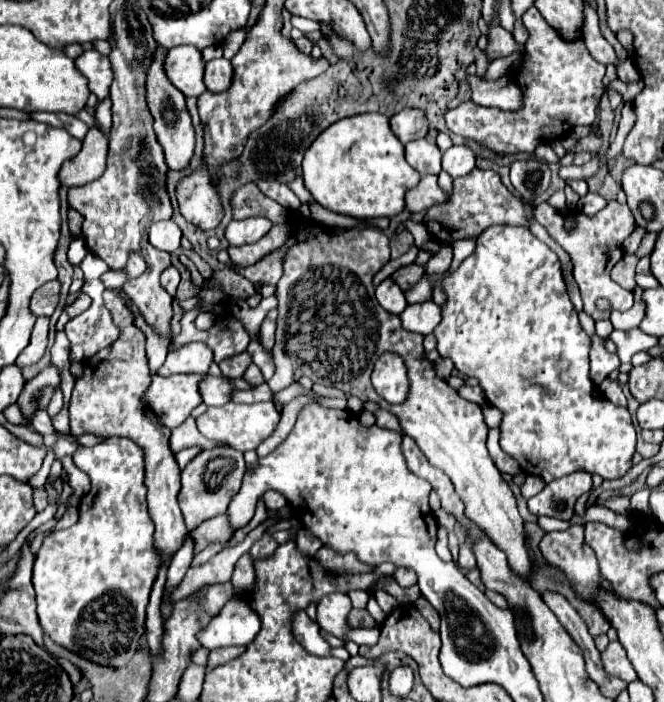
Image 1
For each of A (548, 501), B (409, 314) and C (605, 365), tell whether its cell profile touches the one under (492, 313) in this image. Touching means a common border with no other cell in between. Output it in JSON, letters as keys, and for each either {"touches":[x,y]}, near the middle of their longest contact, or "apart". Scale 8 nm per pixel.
{"A":{"touches":[570,473]},"B":{"touches":[440,318]},"C":{"touches":[589,363]}}

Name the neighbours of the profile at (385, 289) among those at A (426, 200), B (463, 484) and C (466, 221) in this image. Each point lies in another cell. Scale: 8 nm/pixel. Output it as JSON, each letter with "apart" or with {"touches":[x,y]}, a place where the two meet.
{"A":"apart","B":{"touches":[382,306]},"C":"apart"}

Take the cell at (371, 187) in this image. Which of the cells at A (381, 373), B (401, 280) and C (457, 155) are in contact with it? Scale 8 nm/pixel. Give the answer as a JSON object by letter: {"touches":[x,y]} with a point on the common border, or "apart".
{"A":"apart","B":"apart","C":"apart"}

